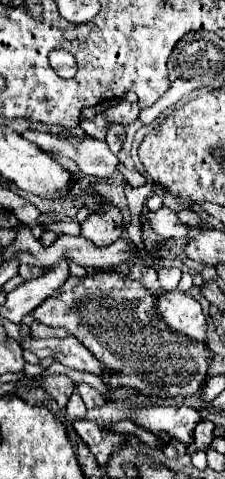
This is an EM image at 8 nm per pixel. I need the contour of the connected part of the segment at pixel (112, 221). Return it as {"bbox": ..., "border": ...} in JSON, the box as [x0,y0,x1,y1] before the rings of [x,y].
{"bbox":[81,205,125,247],"border":[[[113,205],[111,209],[107,209],[109,213],[101,213],[101,215],[89,215],[83,223],[81,223],[81,235],[85,239],[89,239],[95,247],[107,247],[113,241],[119,239],[121,235],[121,227],[125,225],[121,211]]]}

